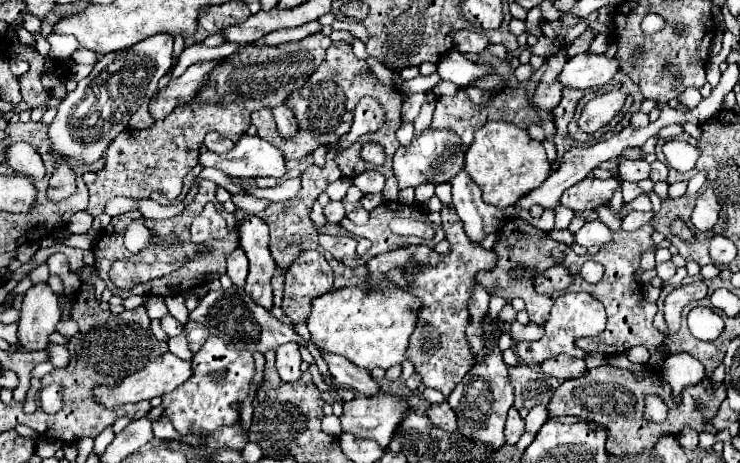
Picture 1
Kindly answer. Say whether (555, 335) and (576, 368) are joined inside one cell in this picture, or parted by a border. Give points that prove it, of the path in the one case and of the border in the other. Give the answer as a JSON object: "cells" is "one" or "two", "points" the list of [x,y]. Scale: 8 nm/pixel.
{"cells":"two","points":[[538,368],[544,360],[559,355],[572,355],[584,359]]}

